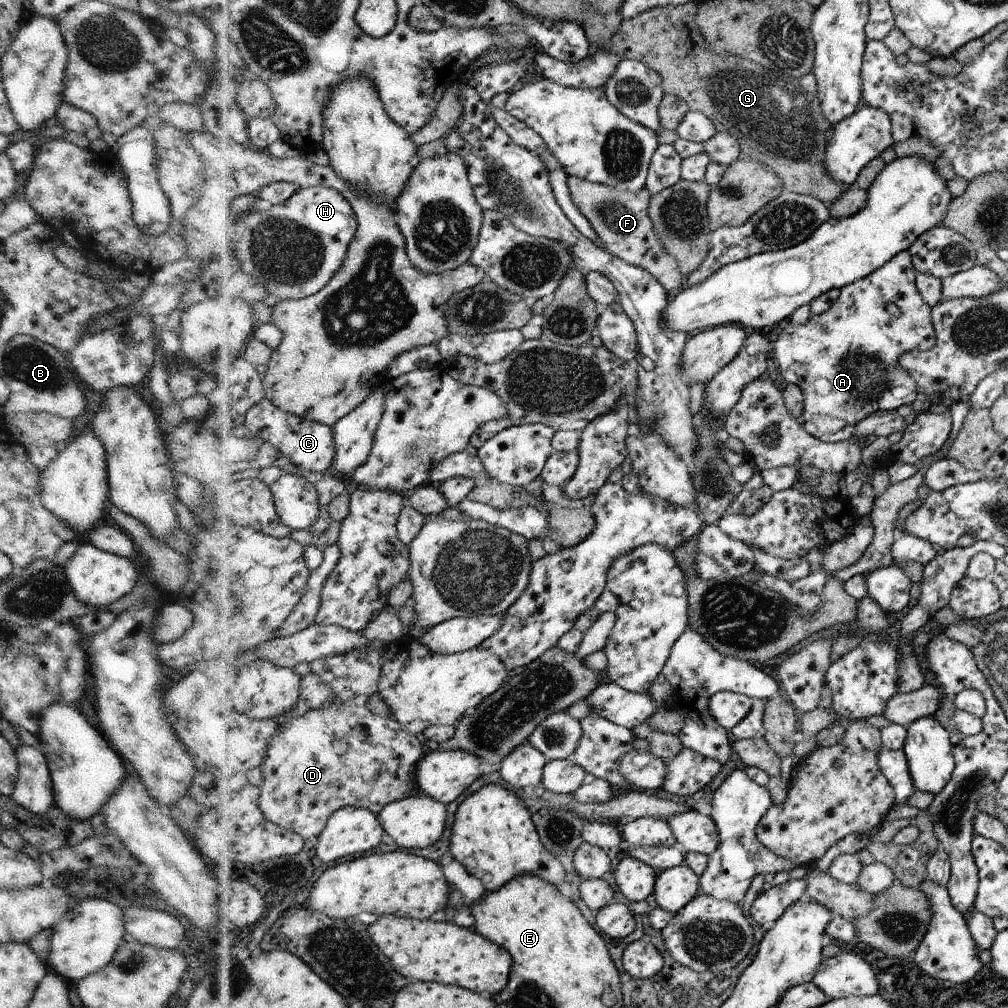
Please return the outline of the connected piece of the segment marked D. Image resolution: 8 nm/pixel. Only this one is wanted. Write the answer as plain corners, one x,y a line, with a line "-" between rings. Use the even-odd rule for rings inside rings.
375,640
352,649
352,652
311,663
312,672
332,686
335,697
324,708
312,709
304,716
290,717
271,738
267,758
258,775
261,808
268,820
310,840
312,836
319,838
331,816
344,807
364,807
379,815
390,804
417,793
417,766
425,756
420,738
407,731
394,716
379,716
368,708
370,698
376,692
380,693
384,658
388,651
389,643

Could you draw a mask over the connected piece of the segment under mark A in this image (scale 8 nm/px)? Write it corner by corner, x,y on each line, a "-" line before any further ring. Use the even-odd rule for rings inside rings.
906,251
899,252
894,259
890,259
883,267
880,267
878,271
874,271
866,278
857,280
855,283
849,284
846,287
840,289
840,295
834,304
830,306
826,312
820,315
813,315
810,320
802,326
785,324
783,332
778,336
778,340
774,342
775,351
774,356
778,360
778,378
783,384
794,383
800,387
803,392
803,423
804,428
807,429
812,436
815,436
818,440
826,441
827,443
835,443
838,441
846,441
852,439
855,432
855,426
859,422
870,416
872,413
893,411
902,404
912,404
916,398
916,383
905,370
901,370
898,366
899,358
905,352
914,350
927,351
935,346
938,342
938,337
935,333
935,327
931,319
931,306
925,303
925,300
920,296
915,283
916,270
913,267
910,253

